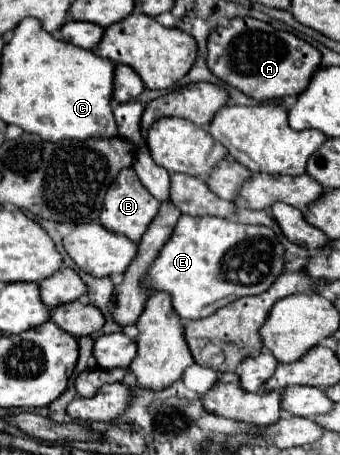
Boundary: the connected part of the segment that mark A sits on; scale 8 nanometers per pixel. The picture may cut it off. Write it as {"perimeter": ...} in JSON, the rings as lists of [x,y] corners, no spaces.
{"perimeter":[[[234,18],[230,26],[216,28],[208,38],[208,68],[226,84],[240,88],[244,94],[256,98],[256,100],[272,100],[272,98],[284,98],[284,96],[296,96],[300,90],[304,90],[310,84],[310,78],[320,68],[322,54],[308,42],[296,38],[290,32],[284,30],[272,30],[270,24],[256,20],[256,18]]]}

